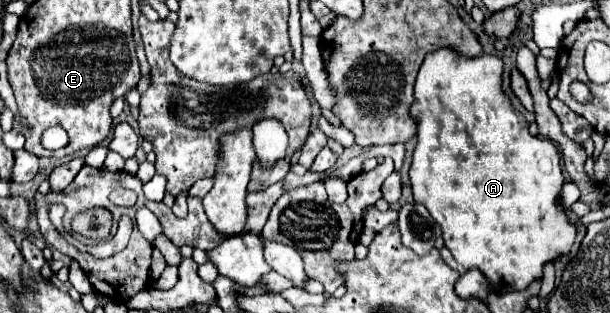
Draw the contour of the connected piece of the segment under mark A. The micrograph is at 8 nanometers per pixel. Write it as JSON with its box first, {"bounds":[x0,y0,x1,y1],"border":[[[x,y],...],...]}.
{"bounds":[410,47,576,292],"border":[[[452,47],[426,55],[414,87],[412,119],[416,121],[416,149],[410,165],[410,183],[414,201],[422,203],[434,221],[442,227],[446,247],[466,269],[480,269],[500,292],[522,291],[534,279],[542,277],[546,261],[568,253],[576,227],[568,223],[558,205],[558,193],[564,183],[560,153],[552,141],[540,141],[530,135],[528,121],[516,111],[502,91],[504,61],[498,55],[480,55],[466,59]]]}

